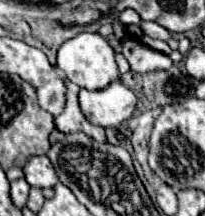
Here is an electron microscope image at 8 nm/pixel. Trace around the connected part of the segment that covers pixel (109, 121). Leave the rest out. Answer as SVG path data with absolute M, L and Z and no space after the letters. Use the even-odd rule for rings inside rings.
M112 82L104 90L80 90L80 108L94 126L116 128L128 120L136 108L136 96L122 82Z

